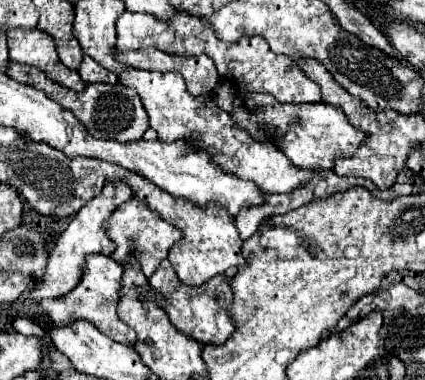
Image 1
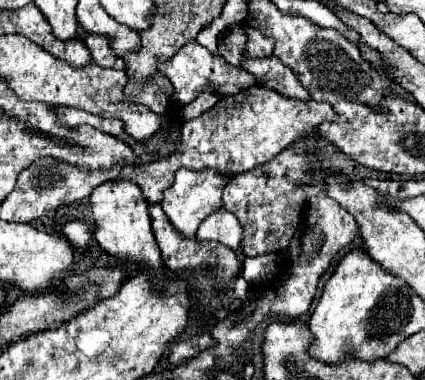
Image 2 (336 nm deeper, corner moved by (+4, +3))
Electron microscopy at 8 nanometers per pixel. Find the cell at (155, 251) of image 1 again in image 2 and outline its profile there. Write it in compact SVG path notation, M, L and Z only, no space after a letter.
M178 169L176 181L170 189L164 191L162 209L172 221L172 225L184 235L194 237L198 231L198 225L206 219L206 213L214 213L214 209L222 209L222 185L226 185L230 177L218 177L218 171L214 169L202 169L202 171L188 171Z

